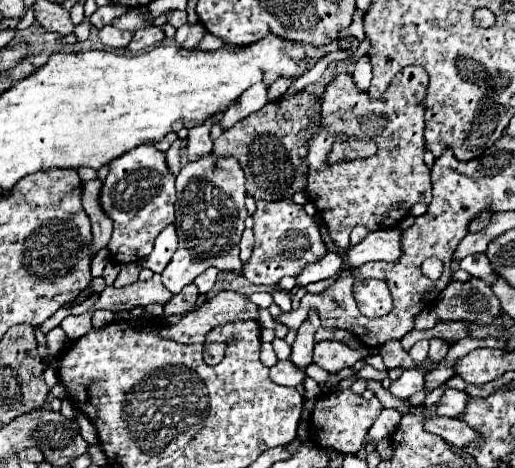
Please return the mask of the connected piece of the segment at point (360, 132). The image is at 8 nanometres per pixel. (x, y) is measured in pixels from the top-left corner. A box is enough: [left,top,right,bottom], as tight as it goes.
[307,67,431,249]

